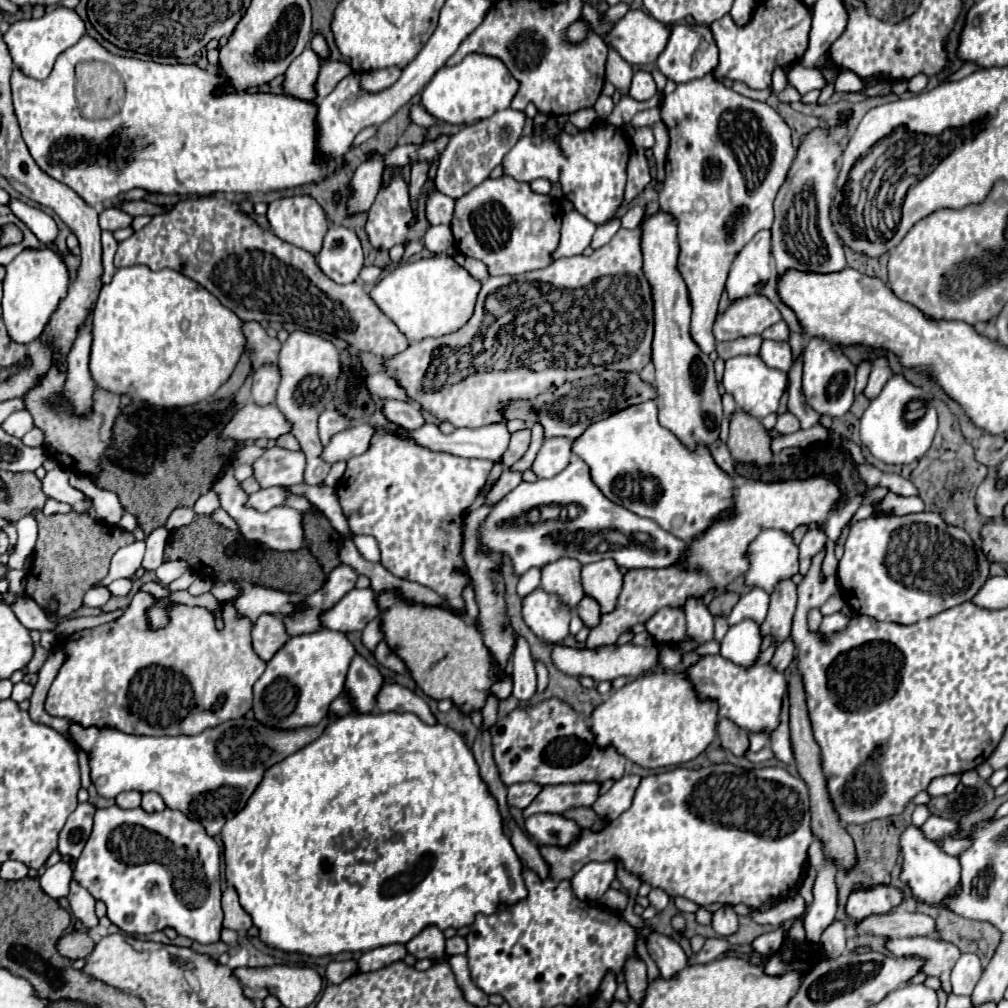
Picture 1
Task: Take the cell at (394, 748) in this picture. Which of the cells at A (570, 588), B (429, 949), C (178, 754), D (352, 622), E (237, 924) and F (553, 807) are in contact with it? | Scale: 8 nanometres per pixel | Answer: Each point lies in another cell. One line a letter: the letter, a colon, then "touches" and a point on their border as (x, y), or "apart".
A: apart
B: touches (423, 929)
C: touches (268, 767)
D: apart
E: touches (239, 903)
F: apart

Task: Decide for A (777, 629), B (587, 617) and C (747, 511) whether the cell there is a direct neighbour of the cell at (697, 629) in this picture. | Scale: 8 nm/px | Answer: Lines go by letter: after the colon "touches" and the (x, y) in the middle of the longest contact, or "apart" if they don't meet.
A: apart
B: apart
C: touches (688, 599)

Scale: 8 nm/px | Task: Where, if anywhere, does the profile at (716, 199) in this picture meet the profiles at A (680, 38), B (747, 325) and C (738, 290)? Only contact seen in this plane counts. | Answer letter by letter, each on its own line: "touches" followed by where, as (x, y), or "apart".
A: touches (694, 79)
B: touches (711, 327)
C: touches (740, 251)

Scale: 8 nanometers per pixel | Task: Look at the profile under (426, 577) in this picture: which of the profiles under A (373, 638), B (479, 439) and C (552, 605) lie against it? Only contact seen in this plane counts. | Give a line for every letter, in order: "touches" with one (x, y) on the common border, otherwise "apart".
A: apart
B: touches (444, 451)
C: apart

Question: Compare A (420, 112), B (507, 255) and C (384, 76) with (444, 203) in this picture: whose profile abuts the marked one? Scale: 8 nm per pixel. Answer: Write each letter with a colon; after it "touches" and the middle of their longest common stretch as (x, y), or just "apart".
A: apart
B: touches (453, 212)
C: apart

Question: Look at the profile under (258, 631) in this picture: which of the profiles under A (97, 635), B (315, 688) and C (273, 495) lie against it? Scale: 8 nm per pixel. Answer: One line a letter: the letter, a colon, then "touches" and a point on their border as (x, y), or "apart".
A: touches (252, 645)
B: touches (277, 650)
C: apart

